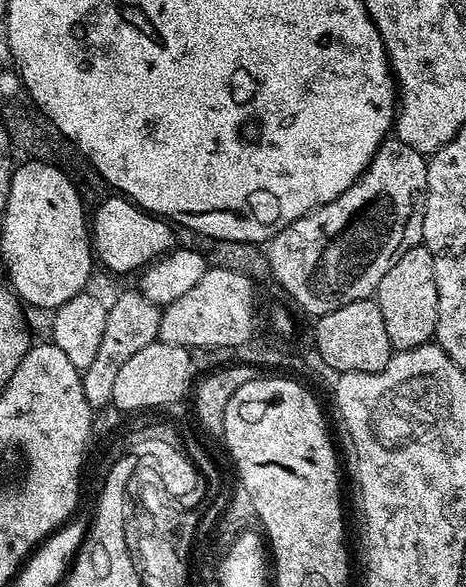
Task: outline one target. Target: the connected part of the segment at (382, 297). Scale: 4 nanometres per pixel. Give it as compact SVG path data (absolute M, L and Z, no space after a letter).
M423 244L410 248L394 260L390 272L378 280L374 300L386 324L393 351L427 346L435 339L438 324L438 284L434 280L434 260Z

